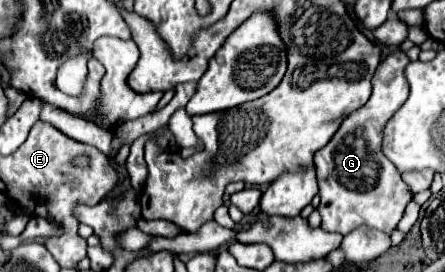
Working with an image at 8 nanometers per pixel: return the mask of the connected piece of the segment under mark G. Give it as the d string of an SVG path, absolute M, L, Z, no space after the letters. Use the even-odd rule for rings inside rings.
M404 51L388 55L372 77L372 95L368 103L348 115L334 137L320 151L316 151L314 163L322 199L318 205L318 213L322 215L322 229L346 235L354 227L366 223L390 235L398 225L408 201L412 199L412 193L402 181L400 171L382 153L384 125L400 109L408 95L408 81L404 77L408 63L410 59Z

